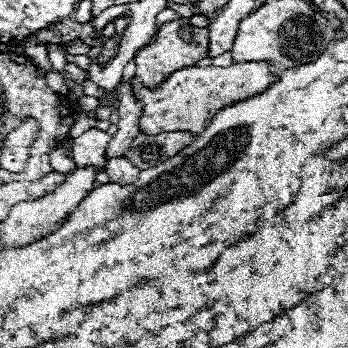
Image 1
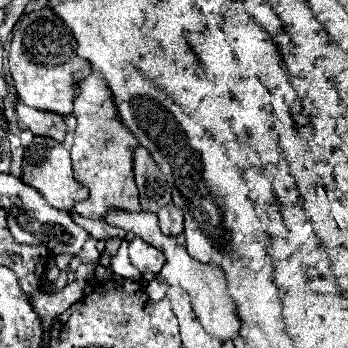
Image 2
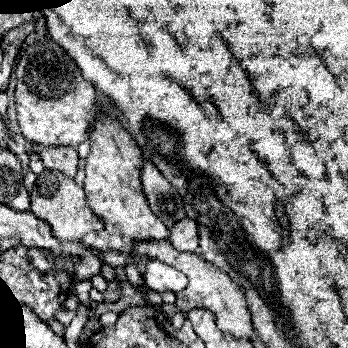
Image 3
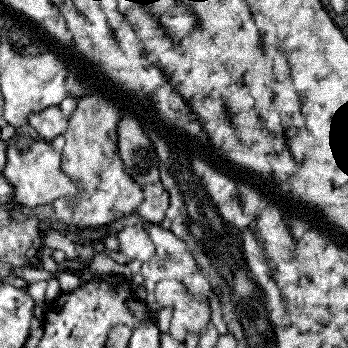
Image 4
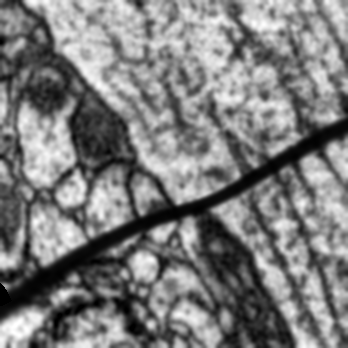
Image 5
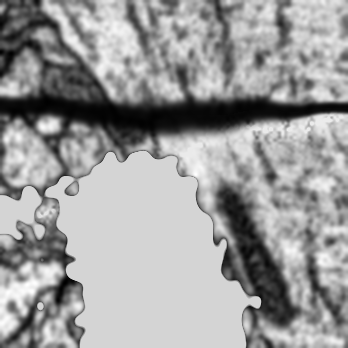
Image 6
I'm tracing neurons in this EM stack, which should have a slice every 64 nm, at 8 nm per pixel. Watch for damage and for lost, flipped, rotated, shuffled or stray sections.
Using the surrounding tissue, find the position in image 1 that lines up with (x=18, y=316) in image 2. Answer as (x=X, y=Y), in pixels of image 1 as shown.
(x=23, y=20)

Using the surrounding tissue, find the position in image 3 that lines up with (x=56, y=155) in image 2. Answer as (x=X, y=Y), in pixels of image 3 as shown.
(x=68, y=183)

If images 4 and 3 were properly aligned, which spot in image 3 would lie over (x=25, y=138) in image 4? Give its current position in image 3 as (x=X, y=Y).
(x=48, y=182)

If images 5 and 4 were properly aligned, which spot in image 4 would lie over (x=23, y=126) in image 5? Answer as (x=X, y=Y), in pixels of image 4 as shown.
(x=2, y=66)

